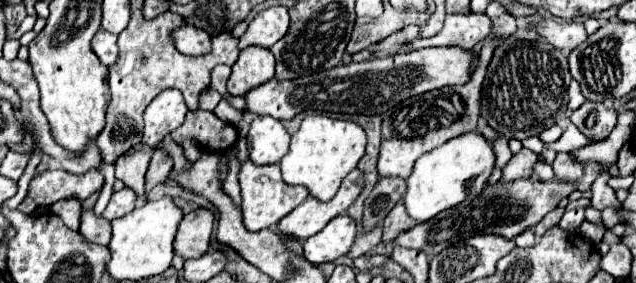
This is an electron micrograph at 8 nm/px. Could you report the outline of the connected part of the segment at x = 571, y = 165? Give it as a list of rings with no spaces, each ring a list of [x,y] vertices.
[[[570,152],[556,154],[556,160],[552,162],[552,168],[554,168],[554,174],[558,178],[564,178],[564,180],[578,180],[580,172],[582,172],[582,164]]]

